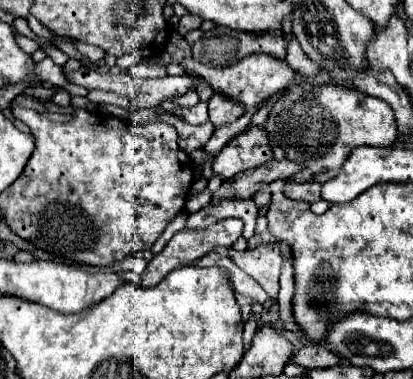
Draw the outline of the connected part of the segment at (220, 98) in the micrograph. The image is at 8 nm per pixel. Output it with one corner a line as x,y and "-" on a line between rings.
213,92
209,100
209,120
213,122
213,126
235,122
245,114
245,110
247,108
243,104
239,104
237,100
231,100
221,92

